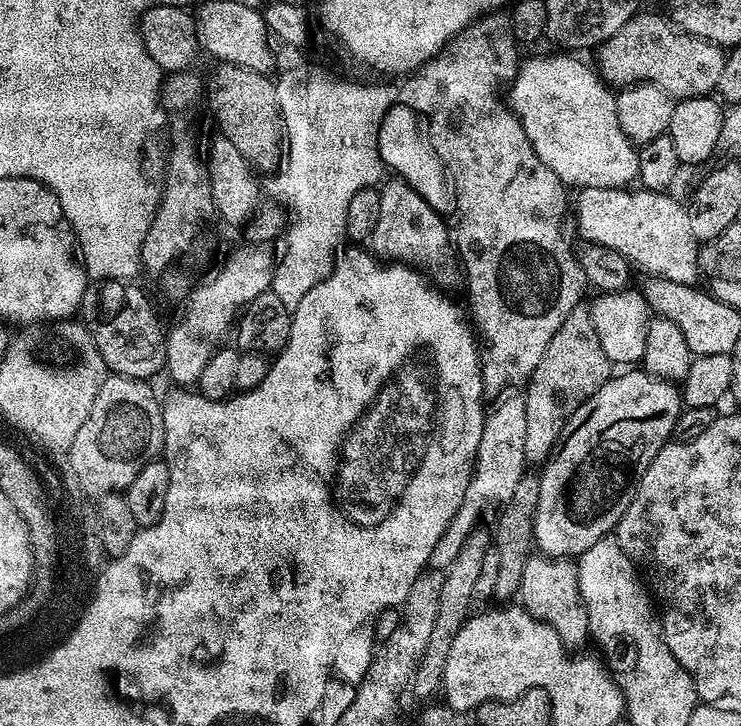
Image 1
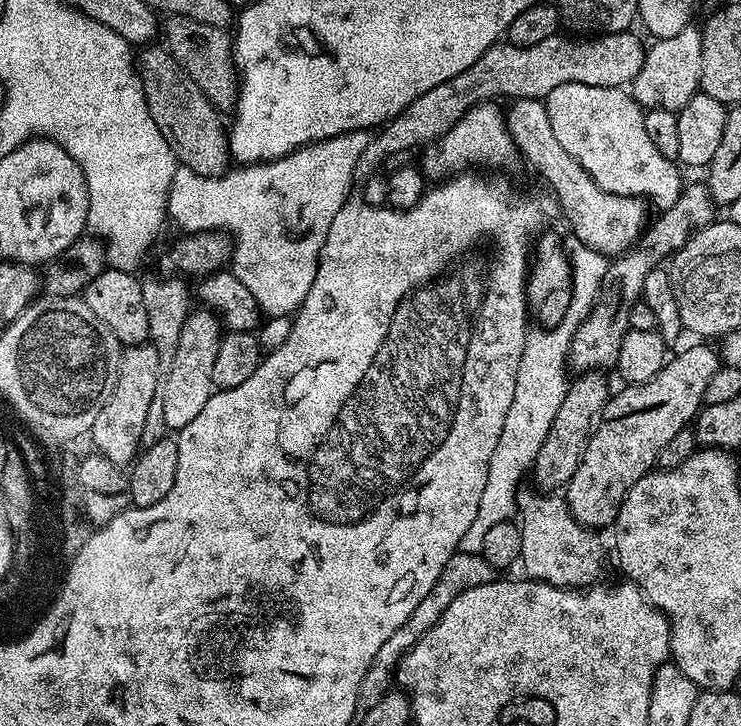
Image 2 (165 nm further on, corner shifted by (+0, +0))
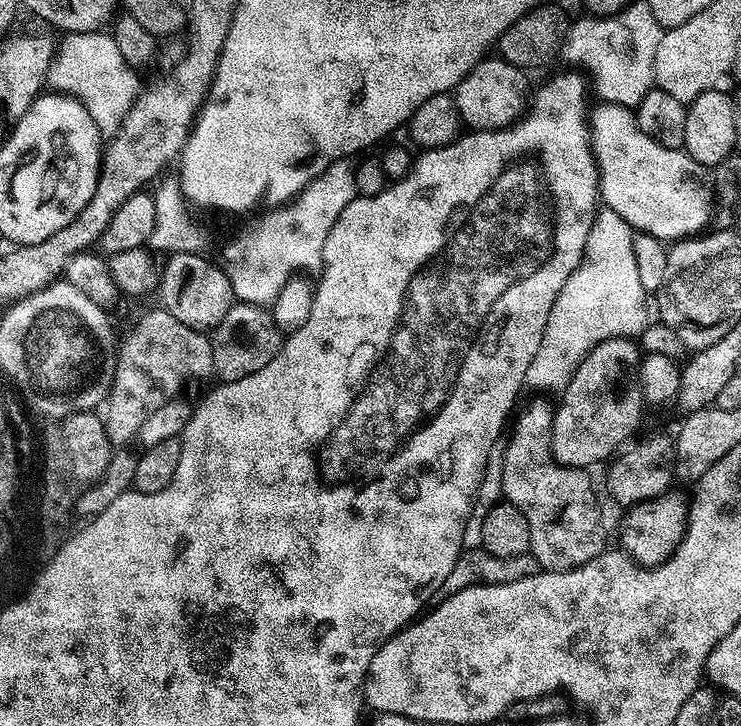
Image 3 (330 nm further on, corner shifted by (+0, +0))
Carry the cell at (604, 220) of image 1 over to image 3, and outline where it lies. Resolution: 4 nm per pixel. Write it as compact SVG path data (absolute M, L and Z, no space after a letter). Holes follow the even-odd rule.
M485 58L458 82L454 89L454 111L459 119L472 130L483 130L485 128L505 128L513 121L519 119L526 106L526 92L524 96L524 76L525 73L519 68L515 68L510 62L499 58Z

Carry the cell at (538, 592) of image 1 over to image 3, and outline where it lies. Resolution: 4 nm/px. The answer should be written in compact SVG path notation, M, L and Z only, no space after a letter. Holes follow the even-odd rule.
M532 400L522 408L515 413L502 444L504 453L498 456L502 466L502 496L507 503L522 510L530 526L530 554L540 563L541 569L545 572L565 572L590 562L605 551L604 528L600 525L596 492L585 469L571 468L554 458L553 405L544 400Z

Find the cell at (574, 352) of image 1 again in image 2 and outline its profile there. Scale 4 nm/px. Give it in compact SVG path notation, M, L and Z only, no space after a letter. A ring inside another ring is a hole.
M685 183L680 196L670 207L659 213L656 221L627 252L615 257L606 270L606 278L600 287L600 299L590 310L590 314L578 326L568 347L568 366L573 373L583 374L597 370L608 370L615 365L622 338L630 330L628 315L633 304L644 295L646 274L661 267L699 228L705 228L717 219L718 205L710 194L707 183ZM652 228L652 229L651 229ZM665 259L665 260L664 260Z

